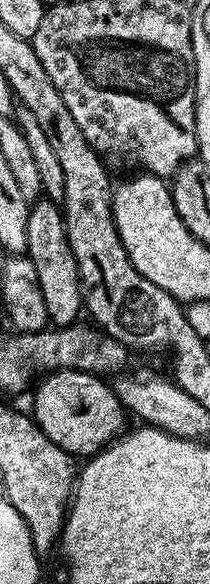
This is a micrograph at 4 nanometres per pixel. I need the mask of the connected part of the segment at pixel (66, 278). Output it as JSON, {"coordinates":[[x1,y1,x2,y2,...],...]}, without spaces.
{"coordinates":[[43,198,31,205,28,218,28,244,26,252,36,266,36,274,39,275,40,288,44,293,44,304,48,308,51,323,55,327,71,327,84,306,82,284,79,282,75,255,68,246,63,213,52,200]]}

